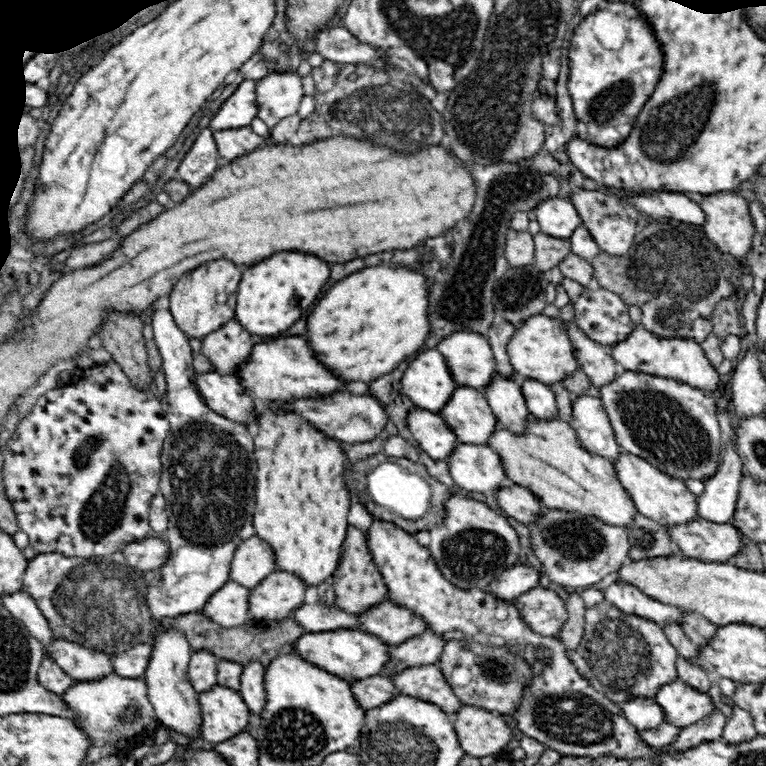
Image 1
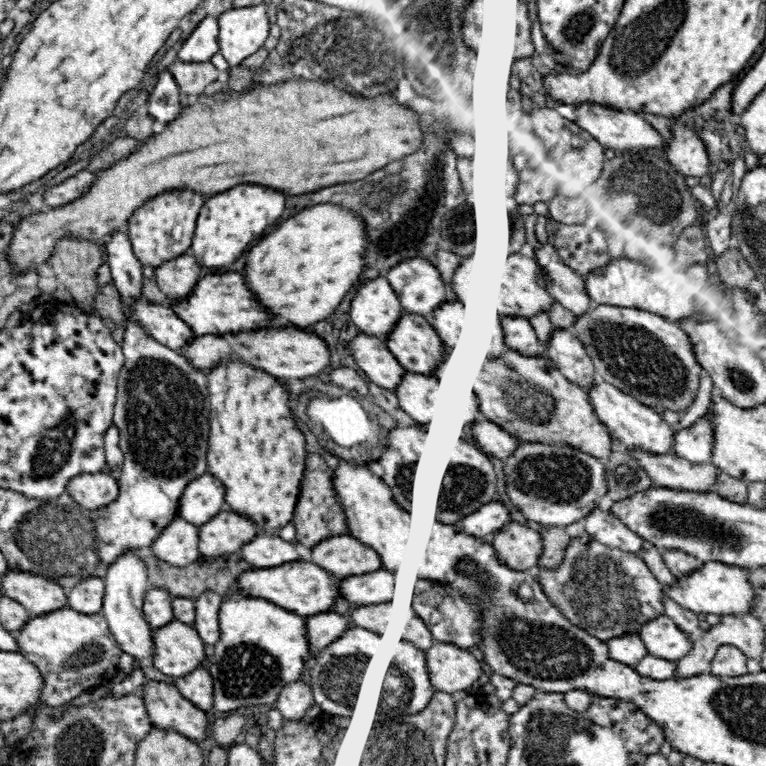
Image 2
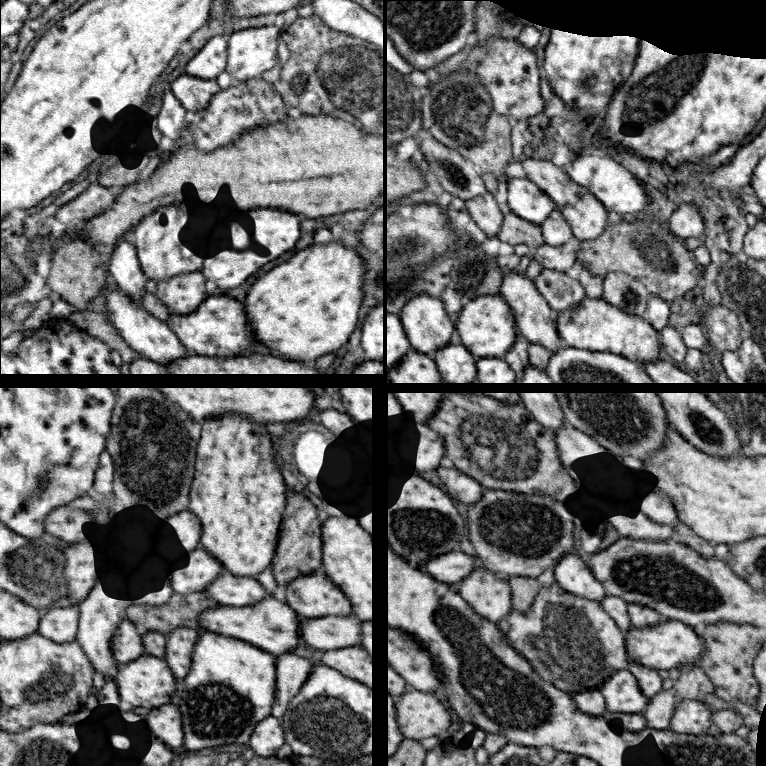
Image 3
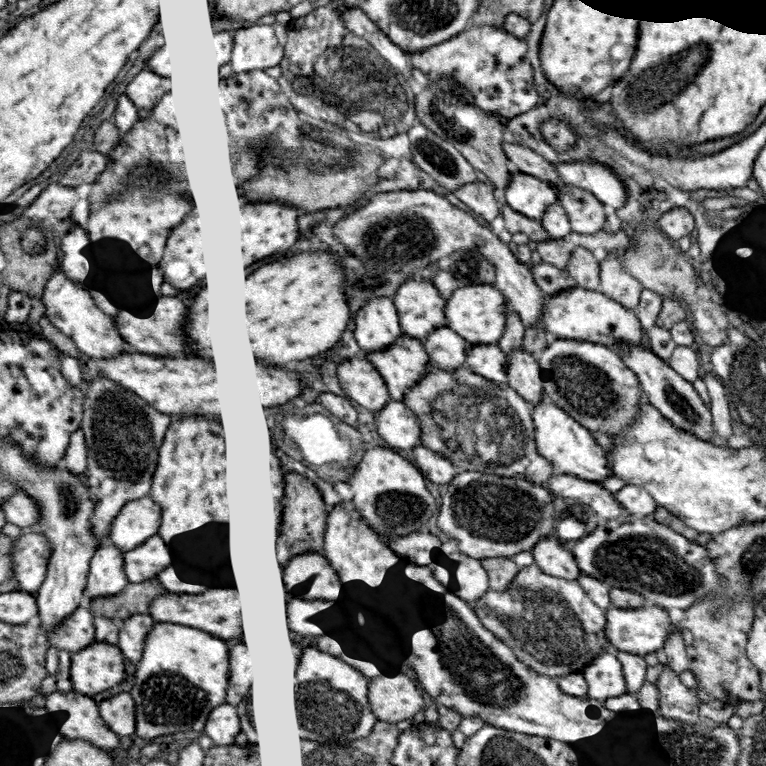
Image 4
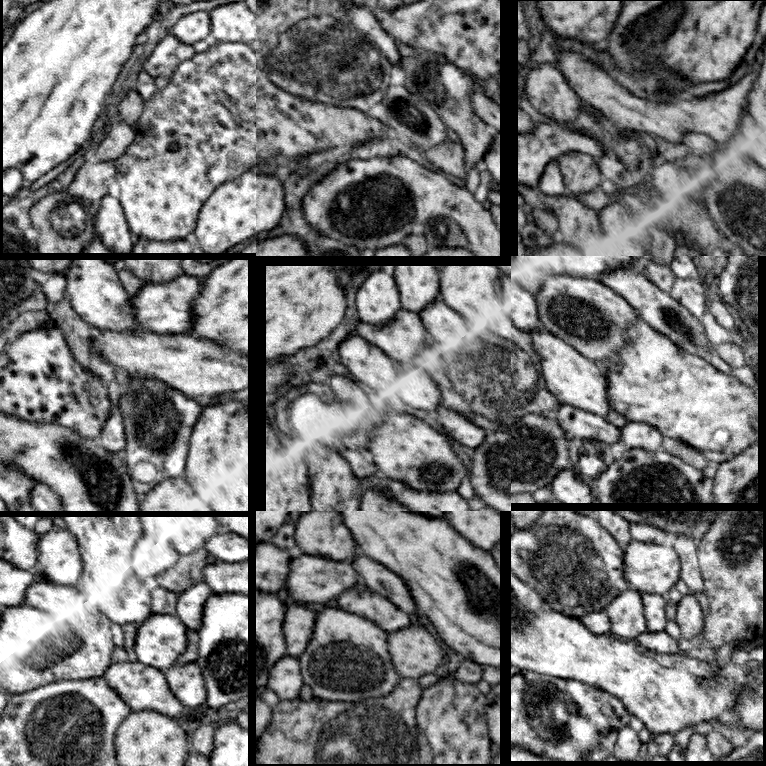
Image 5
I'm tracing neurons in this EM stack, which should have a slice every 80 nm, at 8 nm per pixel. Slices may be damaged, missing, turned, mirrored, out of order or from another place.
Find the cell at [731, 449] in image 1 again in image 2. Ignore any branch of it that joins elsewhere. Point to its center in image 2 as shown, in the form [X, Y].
[694, 444]

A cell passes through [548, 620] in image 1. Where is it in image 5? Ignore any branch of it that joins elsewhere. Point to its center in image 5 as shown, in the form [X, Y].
[484, 528]

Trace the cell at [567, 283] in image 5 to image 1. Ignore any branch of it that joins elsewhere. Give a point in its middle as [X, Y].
[668, 424]

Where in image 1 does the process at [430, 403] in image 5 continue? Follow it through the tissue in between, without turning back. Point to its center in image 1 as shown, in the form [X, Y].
[477, 468]

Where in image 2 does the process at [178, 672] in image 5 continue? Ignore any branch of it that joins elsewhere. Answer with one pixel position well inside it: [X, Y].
[199, 687]

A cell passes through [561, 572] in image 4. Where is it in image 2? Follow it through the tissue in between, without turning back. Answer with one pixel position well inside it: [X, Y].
[605, 529]

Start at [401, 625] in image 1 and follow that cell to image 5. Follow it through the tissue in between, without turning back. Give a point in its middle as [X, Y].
[320, 533]

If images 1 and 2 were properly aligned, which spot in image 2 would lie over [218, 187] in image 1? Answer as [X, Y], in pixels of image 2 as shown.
[180, 124]

